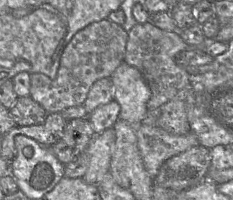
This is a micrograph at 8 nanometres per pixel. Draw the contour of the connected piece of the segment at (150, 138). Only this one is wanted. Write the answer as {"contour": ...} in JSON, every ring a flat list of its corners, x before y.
{"contour":[[145,124,136,126,138,148,148,174,154,179,162,164,192,147,200,145,195,134,172,135,165,130]]}

